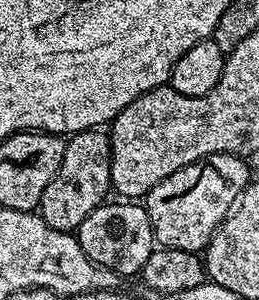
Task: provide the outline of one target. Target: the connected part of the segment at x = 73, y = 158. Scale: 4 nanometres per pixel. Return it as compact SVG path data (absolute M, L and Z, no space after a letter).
M104 129L84 130L66 141L63 164L55 172L55 180L47 184L41 197L39 213L51 228L75 232L95 208L106 201L113 181L111 180L111 144Z

